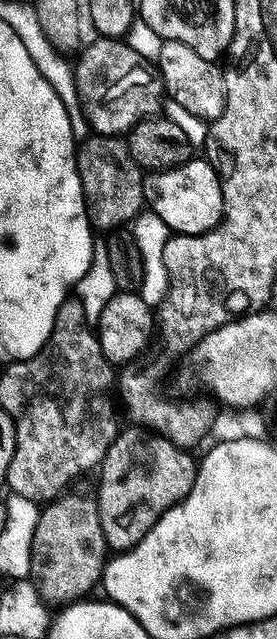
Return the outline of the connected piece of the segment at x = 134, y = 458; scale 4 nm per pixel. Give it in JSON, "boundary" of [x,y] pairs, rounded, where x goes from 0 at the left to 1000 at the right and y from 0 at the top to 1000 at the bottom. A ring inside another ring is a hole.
{"boundary":[[[516,671],[473,673],[487,674],[433,673],[372,717],[350,787],[365,795],[357,814],[372,833],[397,833],[401,825],[415,825],[437,842],[487,836],[484,842],[509,845],[552,828],[574,814],[567,803],[581,803],[596,790],[617,793],[617,784],[639,784],[639,778],[675,779],[704,757],[711,718],[690,714],[686,704],[581,681]]]}

